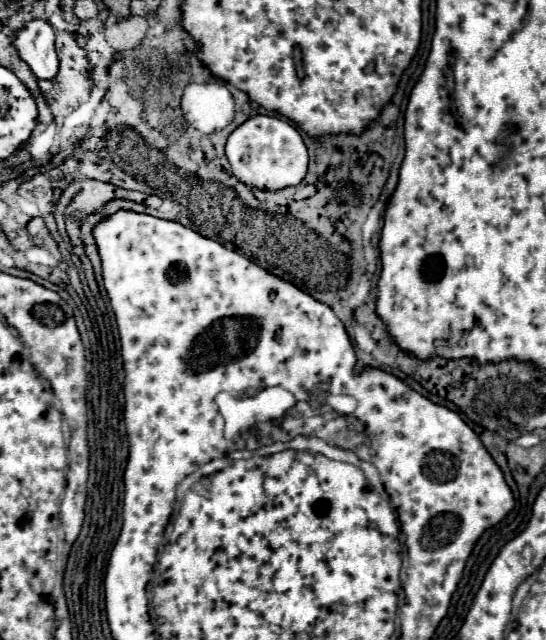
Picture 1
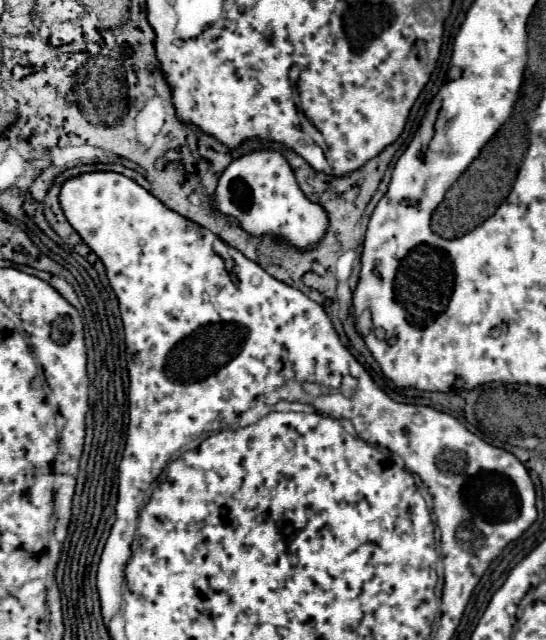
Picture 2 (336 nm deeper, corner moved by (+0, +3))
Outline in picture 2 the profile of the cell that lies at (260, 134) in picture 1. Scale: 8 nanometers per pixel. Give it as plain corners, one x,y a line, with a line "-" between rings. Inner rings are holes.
276,149
250,151
234,159
218,181
214,205
220,213
238,219
248,233
280,235
300,249
316,245
328,225
324,209
304,197
288,159

